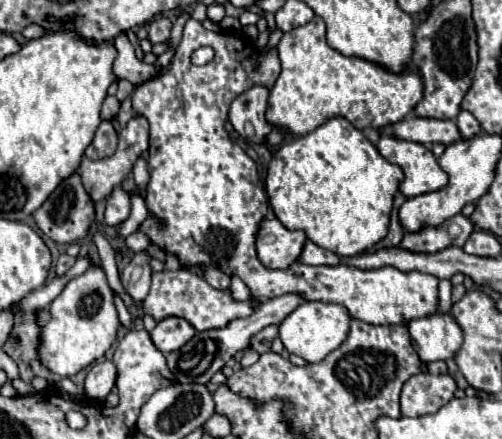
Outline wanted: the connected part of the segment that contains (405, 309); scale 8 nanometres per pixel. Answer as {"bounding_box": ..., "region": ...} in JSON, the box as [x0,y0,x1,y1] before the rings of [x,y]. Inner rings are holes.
{"bounding_box":[133,17,439,325],"region":[[[189,17],[181,43],[175,49],[171,71],[155,75],[151,81],[145,81],[133,93],[133,109],[147,117],[151,127],[149,137],[149,183],[147,183],[147,219],[139,225],[139,231],[145,233],[151,243],[165,249],[167,253],[175,255],[185,269],[203,269],[203,265],[219,267],[225,275],[237,275],[251,291],[251,295],[259,301],[267,301],[273,297],[281,297],[285,293],[297,293],[303,301],[323,301],[323,303],[337,303],[343,305],[353,319],[365,321],[369,325],[393,325],[393,323],[407,323],[411,319],[419,319],[431,315],[439,307],[437,297],[437,283],[439,279],[421,271],[399,271],[395,267],[379,267],[379,269],[359,269],[351,265],[335,265],[335,267],[311,267],[311,265],[291,265],[287,269],[267,269],[259,263],[255,251],[255,237],[259,231],[261,221],[269,211],[267,195],[263,185],[259,183],[257,165],[249,155],[243,155],[243,149],[229,139],[223,123],[227,121],[227,109],[233,97],[243,93],[253,85],[267,85],[273,87],[279,75],[279,59],[277,51],[273,49],[267,57],[253,51],[253,43],[249,37],[235,35],[235,33],[221,33],[213,29],[205,29],[197,19]],[[203,45],[215,49],[213,61],[203,67],[191,65],[191,53]]]}

